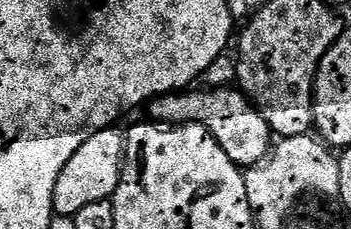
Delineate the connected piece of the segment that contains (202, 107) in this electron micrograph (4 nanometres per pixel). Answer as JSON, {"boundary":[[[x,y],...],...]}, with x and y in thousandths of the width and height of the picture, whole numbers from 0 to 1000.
{"boundary":[[[593,384],[584,410],[493,402],[453,415],[419,450],[419,511],[447,541],[521,541],[567,533],[621,611],[632,664],[687,734],[735,725],[764,686],[778,633],[775,568],[715,441],[672,384]]]}

